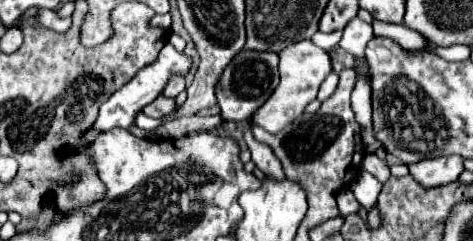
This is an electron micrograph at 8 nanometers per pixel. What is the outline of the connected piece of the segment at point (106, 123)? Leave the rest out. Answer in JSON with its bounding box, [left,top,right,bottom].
[92,43,190,131]

